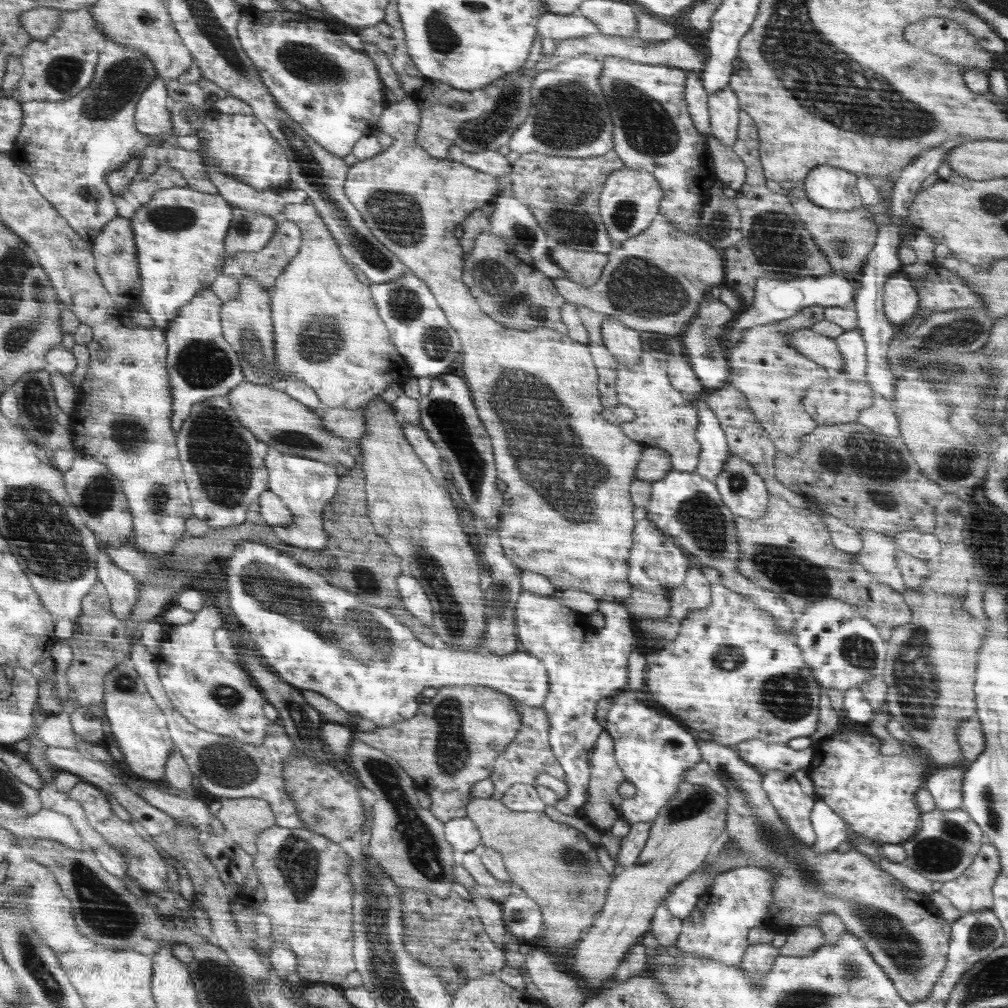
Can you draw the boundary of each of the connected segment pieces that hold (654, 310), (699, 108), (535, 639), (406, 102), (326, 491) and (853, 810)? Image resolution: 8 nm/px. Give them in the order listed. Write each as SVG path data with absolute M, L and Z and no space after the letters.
M658 214L650 226L640 235L633 236L627 242L620 243L611 251L609 263L594 286L582 286L568 278L555 278L554 286L564 300L577 307L588 307L600 312L604 318L611 316L622 321L628 328L640 332L664 333L679 336L699 310L704 292L712 286L722 287L725 278L725 266L722 257L714 247L698 235L682 232L670 219Z
M690 73L690 84L686 84L686 100L690 100L690 117L694 116L694 124L698 124L698 133L706 139L712 134L709 117L709 95L705 91L704 82L697 73Z
M523 590L517 602L518 640L522 642L522 648L519 650L536 656L548 671L550 679L550 690L542 707L548 712L549 723L552 725L549 728L549 744L565 771L563 781L568 786L568 795L558 799L553 805L562 814L581 815L587 802L586 794L592 775L589 772L589 758L604 731L594 717L597 702L601 698L618 696L619 692L630 688L630 656L634 656L637 636L634 630L630 630L630 623L633 622L624 622L620 618L614 618L614 612L608 612L606 626L595 629L594 624L590 624L589 615L560 604L553 595L540 596L529 590Z
M405 96L401 101L387 106L380 119L378 119L377 131L379 134L390 135L394 138L394 142L386 151L366 161L349 166L348 179L345 181L344 187L346 197L349 198L354 208L357 208L357 211L361 213L362 220L365 220L369 228L371 230L374 228L372 230L373 235L378 236L378 240L386 248L392 250L408 270L411 270L418 278L429 285L430 292L433 292L437 303L444 309L449 323L461 335L462 344L465 348L462 361L462 370L464 370L464 376L466 376L465 381L470 389L472 403L476 407L477 415L491 438L497 478L506 483L506 492L503 494L504 509L500 517L501 522L498 532L506 559L513 561L518 568L521 568L522 572L530 571L545 576L557 590L563 591L568 588L575 588L587 592L597 602L615 602L617 605L625 606L626 599L630 597L634 587L634 582L628 582L630 571L628 564L630 564L631 548L634 547L634 524L637 524L636 520L632 518L635 504L630 487L633 484L632 480L634 480L634 470L637 470L636 464L639 464L642 446L638 441L626 436L618 425L608 422L603 417L604 406L602 406L599 388L600 376L598 376L597 367L593 363L592 351L587 344L579 343L567 334L563 335L558 331L544 327L532 329L530 332L524 332L522 329L512 330L512 328L495 321L493 317L489 317L481 309L480 303L469 291L469 287L462 284L464 278L462 276L462 248L458 244L458 238L454 236L456 224L466 220L472 210L476 210L476 208L480 208L480 206L484 206L492 200L496 195L498 180L490 173L480 172L470 166L449 159L430 157L426 150L417 144L416 135L420 124L421 108L418 108L417 101L414 101L411 96Z
M270 447L265 458L269 468L270 490L285 501L285 505L293 512L293 521L287 525L270 527L272 534L290 546L308 550L320 550L329 544L330 536L323 526L323 515L328 502L340 486L340 476L333 465L324 464L310 457L286 454L277 448Z
M846 732L818 742L822 744L812 746L814 756L807 767L810 780L819 799L848 823L852 836L862 835L877 844L900 844L910 839L920 820L920 810L914 802L914 792L922 786L924 768L920 757L913 755L912 760L908 760L904 755L884 756L880 753L880 740L860 732Z

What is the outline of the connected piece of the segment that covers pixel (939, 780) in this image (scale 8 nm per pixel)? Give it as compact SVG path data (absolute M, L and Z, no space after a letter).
M967 761L947 767L933 768L926 779L926 789L933 793L938 811L953 811L960 809L963 801L963 776L967 769Z

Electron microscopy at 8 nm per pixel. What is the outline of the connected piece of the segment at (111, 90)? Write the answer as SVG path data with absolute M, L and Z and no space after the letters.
M106 38L96 74L89 86L78 96L60 102L32 101L24 104L24 128L17 148L10 154L34 180L40 193L59 209L76 232L81 233L92 244L112 218L116 219L116 208L112 204L110 188L106 186L106 176L125 166L130 159L141 158L142 151L150 145L150 138L138 133L136 108L145 88L158 77L154 63L141 50L121 46Z

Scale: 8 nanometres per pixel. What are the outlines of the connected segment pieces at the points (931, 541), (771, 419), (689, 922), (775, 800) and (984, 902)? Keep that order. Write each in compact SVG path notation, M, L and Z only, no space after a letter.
M913 528L900 532L894 538L897 548L902 548L905 553L922 560L930 560L940 554L940 541L933 533L924 532Z
M807 306L790 318L746 329L738 344L731 347L729 363L732 384L743 392L753 415L766 428L777 450L788 456L794 456L798 452L801 436L809 435L819 426L805 411L804 399L810 388L816 383L826 382L831 372L796 352L787 344L785 335L790 331L810 329L813 324L824 319L825 307Z
M750 865L728 867L728 871L721 872L714 881L714 886L706 890L698 899L693 912L686 918L681 919L681 934L678 935L673 948L683 950L683 952L693 952L695 956L703 956L703 958L709 958L714 962L721 962L728 966L737 966L741 962L746 949L751 945L747 939L750 928L765 924L769 906L773 903L771 894L773 894L775 885L772 873L772 869Z
M771 770L764 775L764 789L778 816L785 821L791 835L803 846L815 843L816 833L810 813L815 800L806 795L793 775Z
M985 841L963 874L944 882L938 890L962 913L988 909L992 901L991 888L1000 874L999 870L998 851Z

